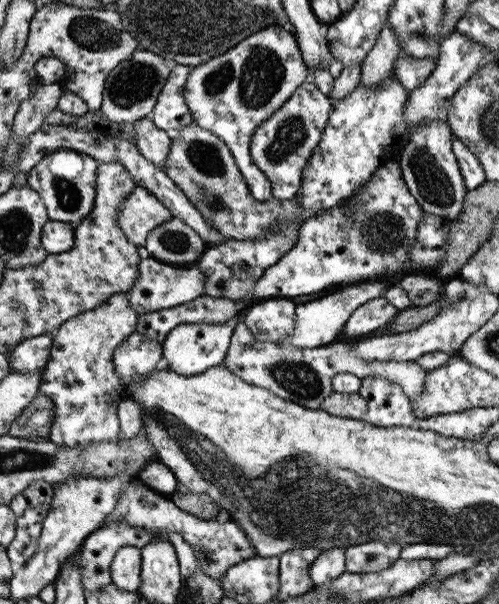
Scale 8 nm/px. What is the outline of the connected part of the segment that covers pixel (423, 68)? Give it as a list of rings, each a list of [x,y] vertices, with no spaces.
[[[399,56],[395,61],[393,73],[406,89],[413,90],[432,73],[435,65],[436,61],[431,57],[416,59],[410,56]]]

